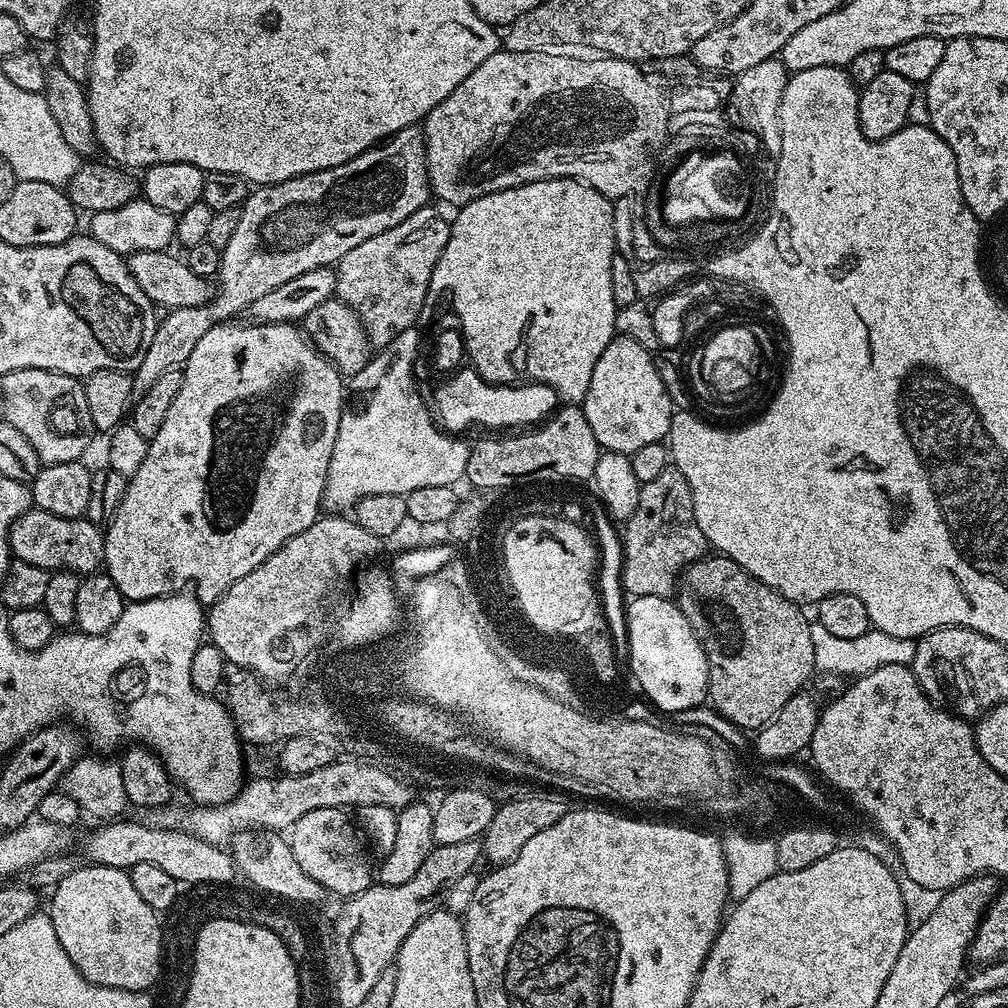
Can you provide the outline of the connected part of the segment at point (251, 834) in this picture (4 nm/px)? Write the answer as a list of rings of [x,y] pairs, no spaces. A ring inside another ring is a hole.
[[[248,830],[237,834],[230,841],[230,855],[236,871],[249,880],[247,883],[261,893],[268,893],[281,901],[301,900],[304,904],[316,904],[322,897],[322,889],[294,858],[294,850],[287,839],[276,830]]]

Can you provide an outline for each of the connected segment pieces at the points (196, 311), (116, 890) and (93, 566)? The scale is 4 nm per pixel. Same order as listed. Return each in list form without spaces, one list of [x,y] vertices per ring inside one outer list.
[[[416,126],[395,132],[383,144],[358,154],[358,158],[350,162],[342,162],[342,166],[302,174],[286,182],[266,184],[249,191],[247,200],[240,208],[238,226],[220,253],[218,291],[202,306],[171,309],[166,322],[156,325],[154,339],[142,358],[142,366],[138,366],[132,376],[133,389],[137,393],[150,390],[150,386],[154,386],[154,382],[158,382],[166,370],[183,369],[198,338],[202,338],[206,330],[231,321],[235,312],[249,309],[251,304],[258,302],[258,298],[262,298],[262,294],[270,294],[270,290],[282,286],[282,282],[290,282],[290,278],[298,278],[298,274],[306,274],[306,270],[339,264],[343,256],[354,250],[354,246],[366,242],[366,238],[374,238],[374,234],[382,234],[382,230],[390,230],[406,222],[410,214],[425,207],[429,200],[424,133]]]
[[[85,863],[83,868],[58,882],[51,889],[52,905],[46,908],[48,917],[54,922],[54,934],[62,942],[70,962],[90,982],[98,986],[110,986],[118,990],[148,992],[151,984],[161,979],[163,934],[161,917],[153,908],[146,906],[146,901],[134,890],[131,875],[125,869],[111,868],[101,864]]]
[[[35,506],[13,524],[8,533],[8,547],[19,563],[45,570],[91,574],[104,562],[104,532],[99,523],[87,518],[58,518],[58,514],[50,514]]]

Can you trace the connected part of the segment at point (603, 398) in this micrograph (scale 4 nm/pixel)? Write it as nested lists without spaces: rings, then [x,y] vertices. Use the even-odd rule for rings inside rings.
[[[619,334],[602,350],[602,358],[590,374],[590,390],[582,405],[594,438],[606,452],[632,453],[642,446],[661,443],[672,425],[674,405],[656,369],[653,353],[638,346],[634,338]]]

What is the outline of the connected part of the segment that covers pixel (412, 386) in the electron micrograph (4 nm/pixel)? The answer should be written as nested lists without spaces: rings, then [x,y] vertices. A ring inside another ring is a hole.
[[[413,326],[402,330],[398,338],[383,345],[366,367],[350,378],[351,392],[344,406],[342,422],[338,424],[338,438],[334,440],[334,454],[330,454],[330,470],[324,487],[323,507],[329,513],[340,514],[355,509],[357,502],[370,494],[398,494],[405,497],[410,490],[418,490],[418,486],[455,485],[456,480],[465,479],[469,445],[464,445],[460,438],[441,428],[416,389],[416,376],[412,371],[416,364],[418,368],[418,357],[422,352],[418,329]]]

